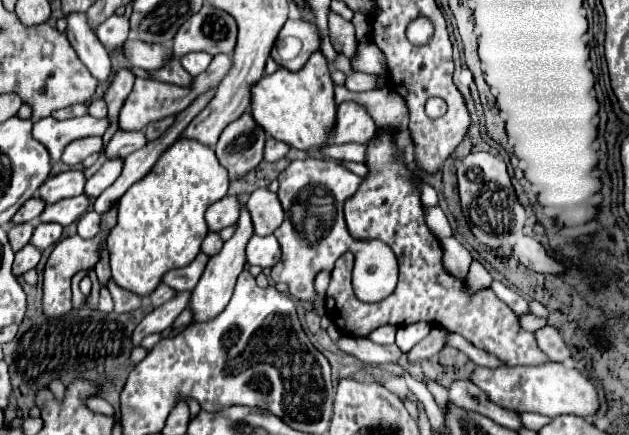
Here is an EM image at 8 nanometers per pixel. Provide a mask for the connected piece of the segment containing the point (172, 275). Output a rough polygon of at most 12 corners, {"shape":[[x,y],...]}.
{"shape":[[198,254],[188,266],[168,270],[162,282],[192,290],[204,272],[208,256]]}

